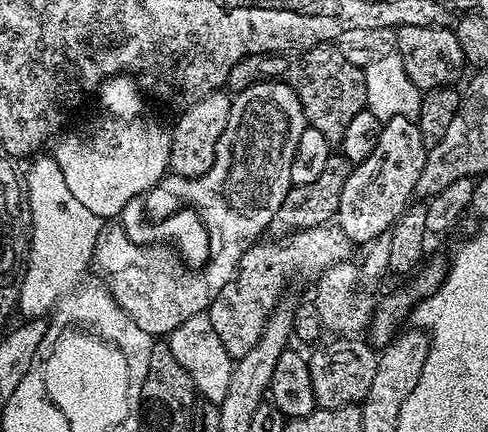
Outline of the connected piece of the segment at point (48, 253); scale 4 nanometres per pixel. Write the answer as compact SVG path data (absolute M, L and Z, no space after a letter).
M38 155L33 162L29 173L23 176L23 196L27 201L28 219L29 216L33 219L33 228L31 224L31 235L27 240L27 263L21 278L17 308L22 312L22 317L41 318L64 296L70 295L69 304L73 308L65 308L61 312L62 322L69 324L65 326L73 326L76 320L81 324L90 324L97 328L96 335L100 339L113 344L113 336L109 336L113 328L109 328L109 324L113 324L113 307L117 305L115 298L101 286L77 288L85 271L90 271L93 263L93 251L101 233L102 217L91 214L91 210L76 200L71 190L67 190L63 172L53 161L52 155Z

